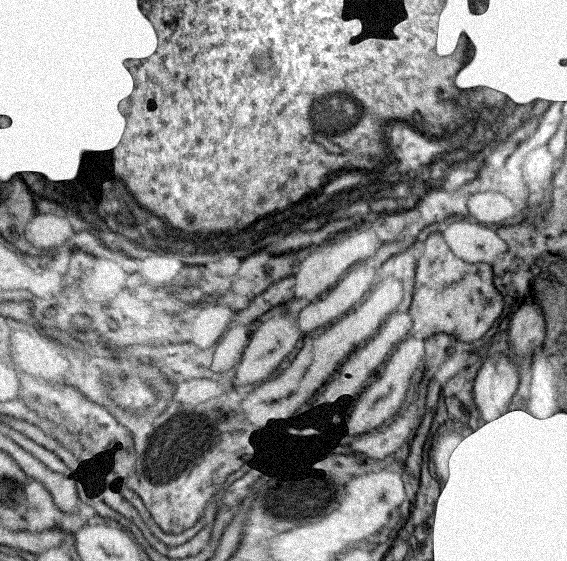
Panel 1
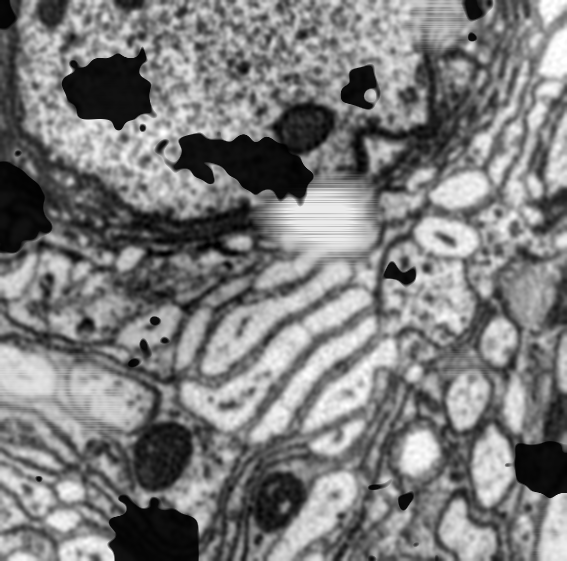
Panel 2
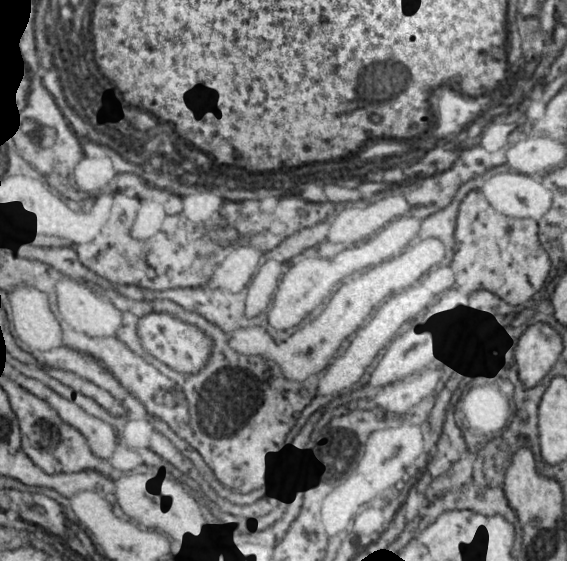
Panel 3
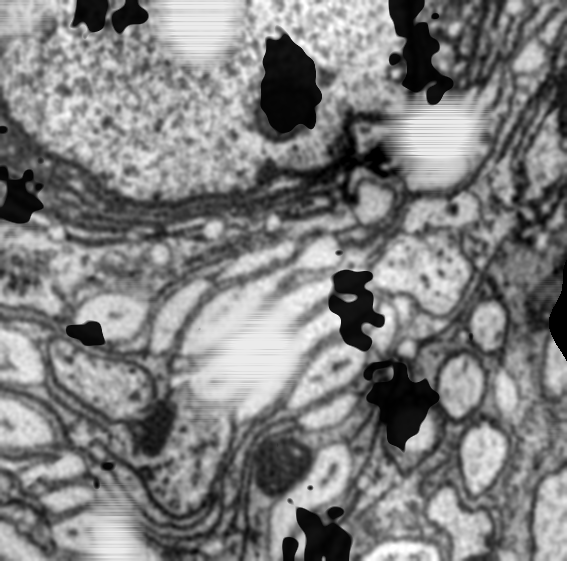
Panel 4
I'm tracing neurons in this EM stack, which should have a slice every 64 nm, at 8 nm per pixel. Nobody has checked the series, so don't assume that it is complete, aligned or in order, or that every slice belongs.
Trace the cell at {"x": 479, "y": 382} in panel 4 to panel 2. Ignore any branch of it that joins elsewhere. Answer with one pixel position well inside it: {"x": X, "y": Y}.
{"x": 467, "y": 400}

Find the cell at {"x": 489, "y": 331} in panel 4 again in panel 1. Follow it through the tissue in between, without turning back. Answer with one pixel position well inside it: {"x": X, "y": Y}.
{"x": 529, "y": 323}

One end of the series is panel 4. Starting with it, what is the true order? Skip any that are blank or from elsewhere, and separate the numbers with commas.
4, 2, 3, 1

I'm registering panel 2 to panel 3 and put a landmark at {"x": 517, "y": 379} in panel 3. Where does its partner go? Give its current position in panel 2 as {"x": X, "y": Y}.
{"x": 451, "y": 418}

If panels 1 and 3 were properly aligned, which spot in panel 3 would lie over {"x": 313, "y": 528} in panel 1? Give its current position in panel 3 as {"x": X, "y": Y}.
{"x": 340, "y": 491}

